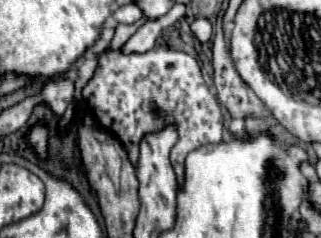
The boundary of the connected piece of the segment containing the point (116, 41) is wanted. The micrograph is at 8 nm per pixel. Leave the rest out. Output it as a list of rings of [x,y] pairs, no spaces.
[[[142,17],[140,19],[140,23],[136,23],[136,25],[118,25],[118,29],[116,29],[116,35],[114,35],[114,39],[112,39],[112,43],[110,43],[110,51],[116,51],[116,49],[120,49],[126,41],[128,41],[128,37],[138,29],[138,25],[142,26],[147,19]]]

